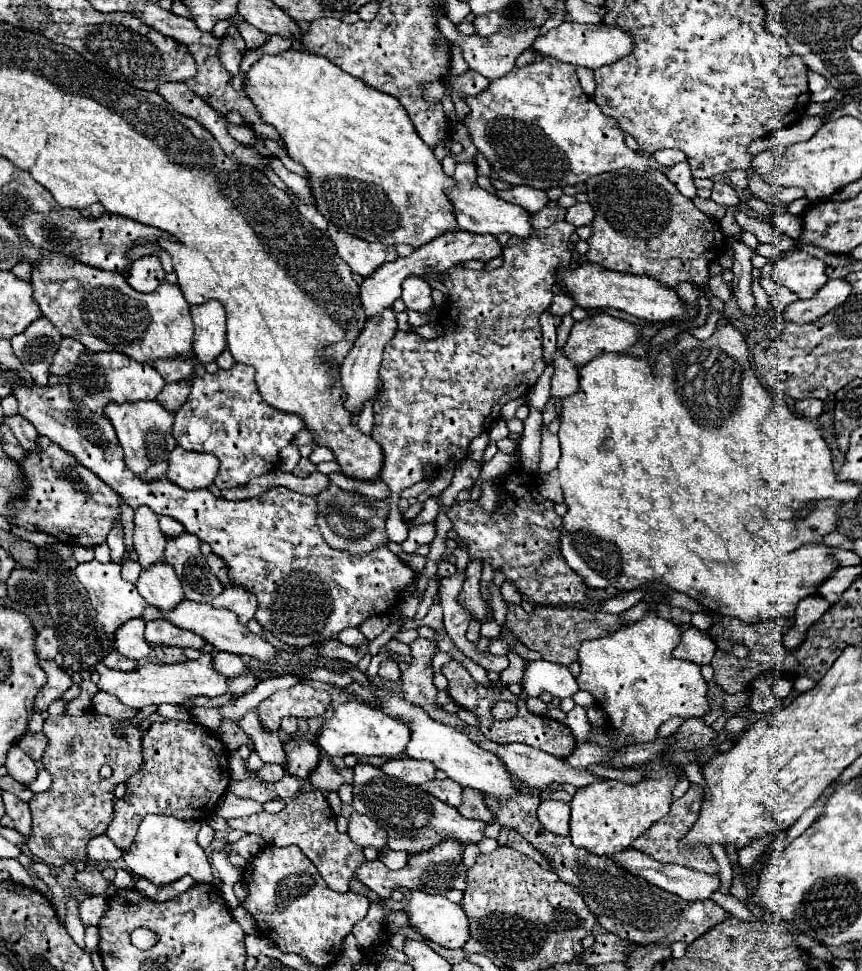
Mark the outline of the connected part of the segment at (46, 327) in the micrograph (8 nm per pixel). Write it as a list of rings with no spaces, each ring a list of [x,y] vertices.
[[[47,317],[33,321],[29,329],[11,339],[15,357],[25,365],[37,385],[47,385],[49,365],[53,363],[53,353],[61,339],[61,333],[57,333]]]

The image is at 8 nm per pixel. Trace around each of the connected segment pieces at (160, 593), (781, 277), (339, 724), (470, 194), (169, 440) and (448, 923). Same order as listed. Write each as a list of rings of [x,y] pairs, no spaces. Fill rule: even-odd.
[[[157,563],[151,569],[141,571],[141,577],[135,585],[141,597],[161,611],[171,611],[185,599],[181,583],[167,563]]]
[[[805,251],[783,255],[773,265],[773,281],[787,287],[799,299],[811,299],[827,281],[825,263]]]
[[[347,701],[339,707],[335,707],[331,719],[325,721],[317,735],[317,747],[323,749],[329,757],[345,757],[349,753],[359,757],[397,757],[405,753],[405,747],[409,743],[409,727],[401,721],[395,721],[381,713],[379,709],[373,709],[369,705],[363,705],[361,701]]]
[[[457,163],[453,181],[455,181],[455,185],[451,189],[447,189],[445,195],[449,197],[449,201],[453,205],[459,229],[469,231],[469,233],[479,233],[479,235],[485,235],[485,233],[499,235],[499,233],[507,231],[517,237],[529,237],[533,233],[533,227],[529,223],[531,215],[525,209],[499,199],[493,193],[487,193],[485,189],[481,189],[477,185],[477,171],[475,171],[473,163]]]
[[[135,401],[135,403],[111,403],[105,407],[105,417],[113,423],[119,443],[125,451],[125,463],[131,471],[137,475],[145,473],[149,465],[163,461],[169,457],[169,453],[177,447],[175,437],[171,435],[173,427],[173,413],[163,409],[157,401]]]
[[[411,889],[403,911],[407,913],[409,927],[413,931],[417,931],[425,941],[433,941],[433,943],[447,947],[447,949],[461,949],[465,945],[465,941],[469,939],[469,929],[467,929],[469,919],[465,915],[463,907],[457,903],[451,903],[443,895],[431,895],[431,893]]]

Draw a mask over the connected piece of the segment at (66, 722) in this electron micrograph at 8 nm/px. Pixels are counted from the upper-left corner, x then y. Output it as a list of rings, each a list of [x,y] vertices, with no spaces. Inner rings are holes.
[[[93,709],[79,717],[55,715],[45,721],[43,733],[49,739],[49,745],[41,761],[53,783],[45,793],[37,793],[29,801],[33,835],[27,841],[27,847],[35,859],[51,867],[65,865],[71,859],[87,859],[89,839],[103,835],[111,823],[115,785],[127,783],[127,779],[141,769],[141,737],[145,731],[139,731],[137,727],[139,723],[99,715]],[[115,729],[125,731],[127,737],[115,737]],[[71,745],[73,751],[69,751]],[[101,765],[109,765],[113,775],[101,777]],[[47,841],[51,841],[51,845],[47,845]]]

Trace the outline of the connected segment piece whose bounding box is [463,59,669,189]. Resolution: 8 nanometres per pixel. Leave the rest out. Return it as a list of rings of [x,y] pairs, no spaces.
[[[543,59],[525,67],[513,67],[513,71],[505,77],[491,81],[489,89],[481,95],[467,97],[467,105],[471,111],[463,123],[469,129],[475,147],[485,155],[497,179],[511,185],[529,185],[537,189],[565,187],[585,183],[589,177],[623,167],[633,171],[669,171],[669,167],[659,165],[653,157],[631,151],[625,145],[625,135],[619,129],[619,123],[613,117],[607,119],[597,103],[583,93],[575,75],[575,67],[569,63],[559,63],[557,59]]]

